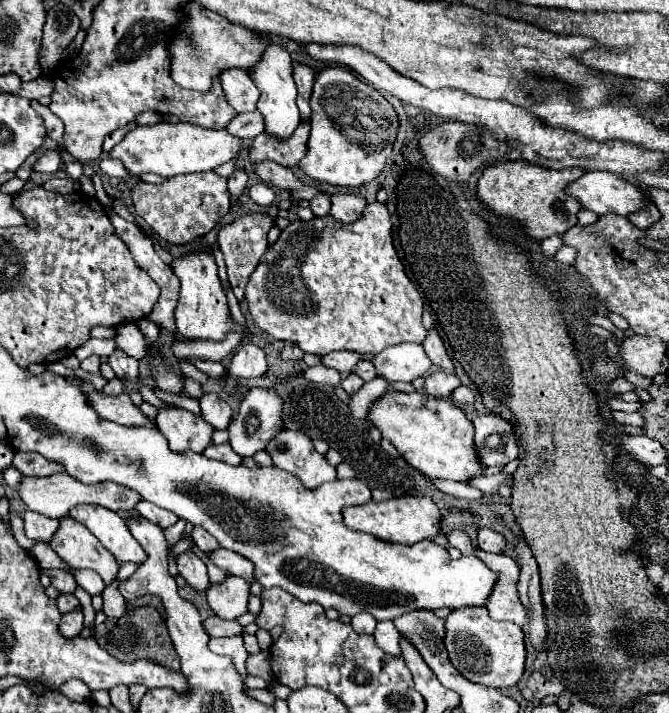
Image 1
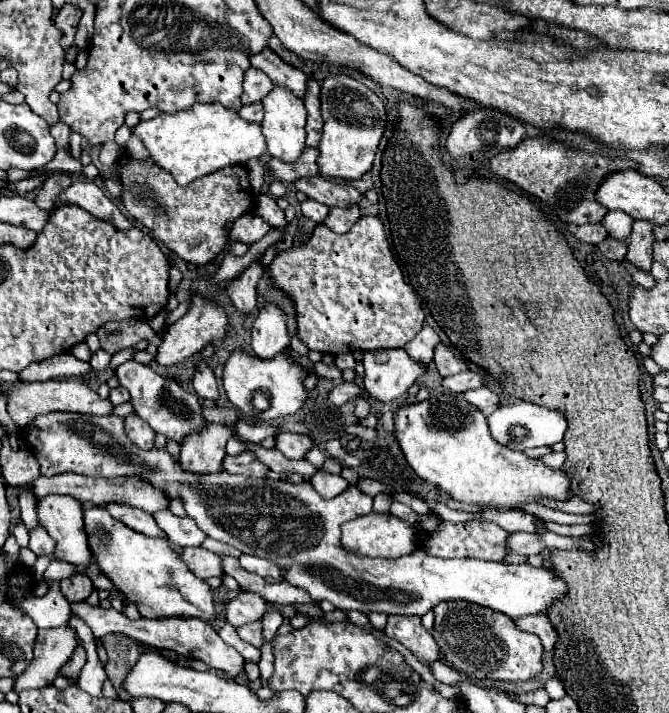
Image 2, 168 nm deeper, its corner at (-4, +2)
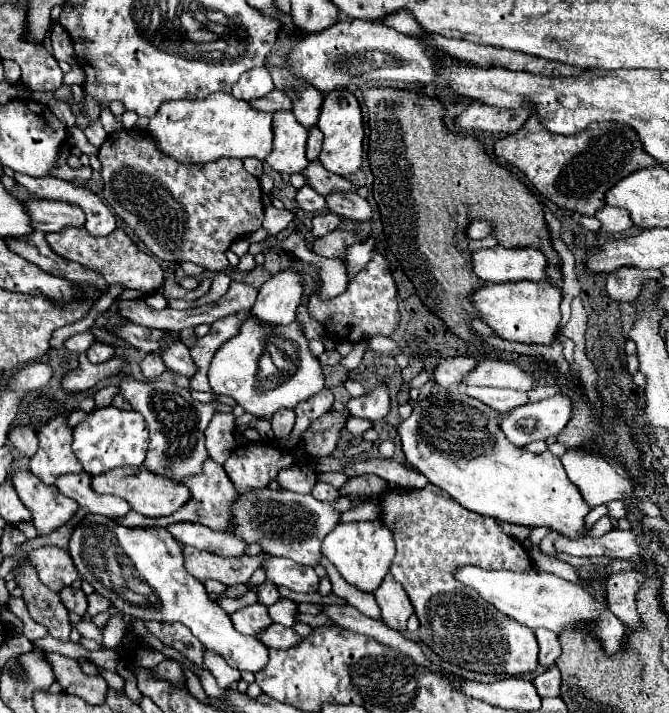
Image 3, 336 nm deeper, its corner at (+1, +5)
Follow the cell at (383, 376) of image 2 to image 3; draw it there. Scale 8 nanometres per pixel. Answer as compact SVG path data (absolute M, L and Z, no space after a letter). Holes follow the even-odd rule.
M377 383L371 393L357 397L357 399L349 399L347 409L353 417L363 417L369 421L383 419L389 413L389 387L387 387L387 383Z

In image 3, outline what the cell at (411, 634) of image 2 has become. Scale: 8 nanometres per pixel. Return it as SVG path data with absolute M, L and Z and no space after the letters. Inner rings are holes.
M387 575L379 589L375 589L375 599L381 609L381 621L395 631L405 633L407 631L407 621L415 613L405 589L391 577Z

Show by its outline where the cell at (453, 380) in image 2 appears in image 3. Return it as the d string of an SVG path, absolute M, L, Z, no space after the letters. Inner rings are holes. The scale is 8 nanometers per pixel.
M479 361L475 369L465 375L461 381L465 387L469 385L487 385L487 387L511 387L519 391L529 391L535 385L535 379L523 373L515 363L507 361Z

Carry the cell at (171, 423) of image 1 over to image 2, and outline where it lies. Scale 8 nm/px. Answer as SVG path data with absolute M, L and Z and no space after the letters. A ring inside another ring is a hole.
M210 424L210 428L206 428L206 434L194 436L194 440L186 440L180 452L182 470L194 472L194 474L222 472L226 442L230 436L232 436L232 430L218 424Z

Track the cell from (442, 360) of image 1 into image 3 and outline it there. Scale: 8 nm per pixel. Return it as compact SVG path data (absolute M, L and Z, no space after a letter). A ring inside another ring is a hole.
M447 357L447 359L437 359L437 367L435 367L435 381L441 387L451 387L451 385L459 385L461 377L473 369L477 365L475 359L469 357Z

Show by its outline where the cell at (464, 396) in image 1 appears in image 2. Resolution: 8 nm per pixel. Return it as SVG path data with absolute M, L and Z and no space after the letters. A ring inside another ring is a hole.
M478 388L478 390L470 390L464 394L464 398L474 404L476 408L480 408L486 416L490 416L496 406L500 404L500 394L494 392L494 390L488 390L488 388Z

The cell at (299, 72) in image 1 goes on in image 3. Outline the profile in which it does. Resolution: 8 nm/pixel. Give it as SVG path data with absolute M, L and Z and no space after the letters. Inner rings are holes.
M309 129L309 139L307 139L307 159L315 161L321 153L321 145L323 145L323 133L317 129Z

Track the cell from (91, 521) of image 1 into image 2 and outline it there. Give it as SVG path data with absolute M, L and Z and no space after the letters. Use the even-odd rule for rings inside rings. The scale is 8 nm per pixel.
M94 506L84 510L84 530L88 532L88 548L100 574L110 578L114 588L124 596L126 602L138 606L142 618L198 618L202 622L216 620L216 604L212 588L196 578L180 554L170 546L166 538L144 536L122 522L116 522L104 508ZM104 530L106 534L92 534Z

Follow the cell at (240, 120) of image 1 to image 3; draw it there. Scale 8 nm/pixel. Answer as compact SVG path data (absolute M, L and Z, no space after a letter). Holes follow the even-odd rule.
M273 89L269 95L257 99L257 101L247 101L253 109L263 111L263 113L275 113L275 111L283 111L283 109L291 109L291 101L287 95L283 95L281 91Z

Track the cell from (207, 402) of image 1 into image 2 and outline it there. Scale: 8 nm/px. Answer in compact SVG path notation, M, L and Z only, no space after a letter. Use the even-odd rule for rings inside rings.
M200 360L198 366L196 366L196 372L192 376L192 386L194 386L198 396L204 396L208 400L216 400L218 398L216 376L214 376L212 368L204 360Z

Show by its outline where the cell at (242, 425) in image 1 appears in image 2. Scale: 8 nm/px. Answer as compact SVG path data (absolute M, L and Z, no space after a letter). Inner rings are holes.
M284 348L274 358L268 358L268 360L262 360L254 354L236 350L230 354L230 358L224 364L222 386L224 386L228 400L240 410L240 414L244 418L248 418L248 420L256 418L258 422L270 422L270 420L276 420L282 416L296 414L304 406L304 402L308 400L308 392L304 386L306 376L308 376L308 372L300 364L296 364L296 358L292 356L290 348ZM256 392L260 392L268 400L270 406L266 410L254 412L252 400L254 400Z

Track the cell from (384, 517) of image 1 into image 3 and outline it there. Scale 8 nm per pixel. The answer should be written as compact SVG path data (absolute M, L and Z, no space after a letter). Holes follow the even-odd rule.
M379 519L367 523L339 523L323 539L323 555L339 569L341 577L365 593L373 593L385 575L389 573L391 561L395 557L395 537L393 531Z

